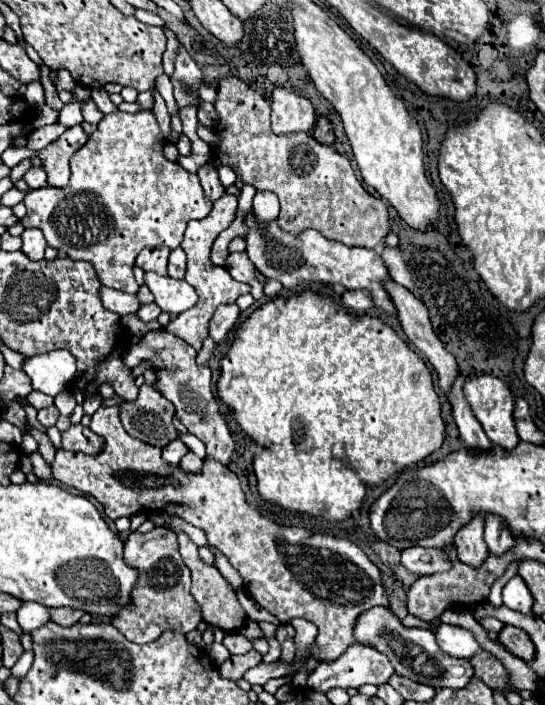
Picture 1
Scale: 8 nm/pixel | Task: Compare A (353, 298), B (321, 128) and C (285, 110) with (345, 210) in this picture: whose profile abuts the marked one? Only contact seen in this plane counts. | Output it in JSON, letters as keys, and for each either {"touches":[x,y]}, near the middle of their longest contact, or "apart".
{"A":"apart","B":{"touches":[321,142]},"C":{"touches":[283,134]}}

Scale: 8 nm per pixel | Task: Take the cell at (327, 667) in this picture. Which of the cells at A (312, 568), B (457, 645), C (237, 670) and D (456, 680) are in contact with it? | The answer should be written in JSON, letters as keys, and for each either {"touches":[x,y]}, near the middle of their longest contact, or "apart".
{"A":{"touches":[337,656]},"B":"apart","C":"apart","D":{"touches":[378,651]}}

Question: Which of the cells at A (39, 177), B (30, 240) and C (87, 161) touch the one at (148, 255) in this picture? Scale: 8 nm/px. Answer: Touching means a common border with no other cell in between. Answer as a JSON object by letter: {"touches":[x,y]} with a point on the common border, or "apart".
{"A":"apart","B":"apart","C":{"touches":[149,247]}}

